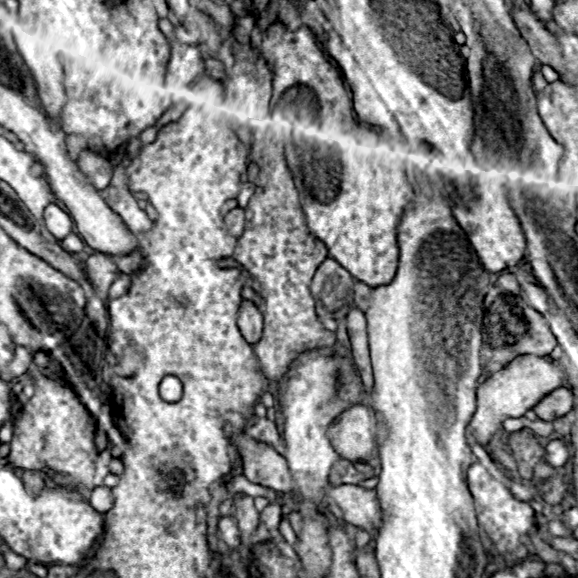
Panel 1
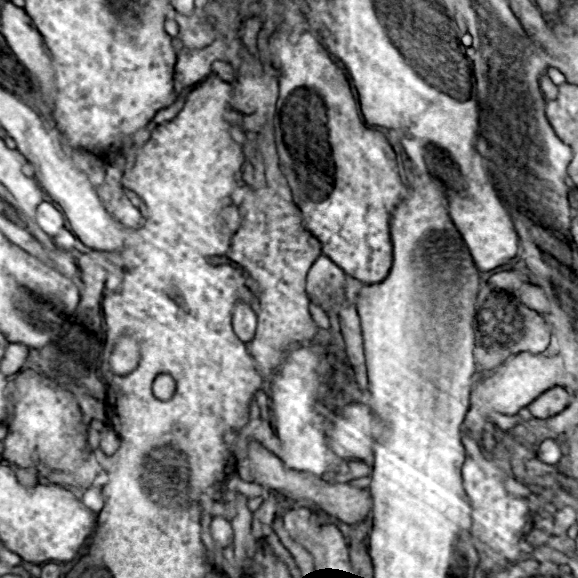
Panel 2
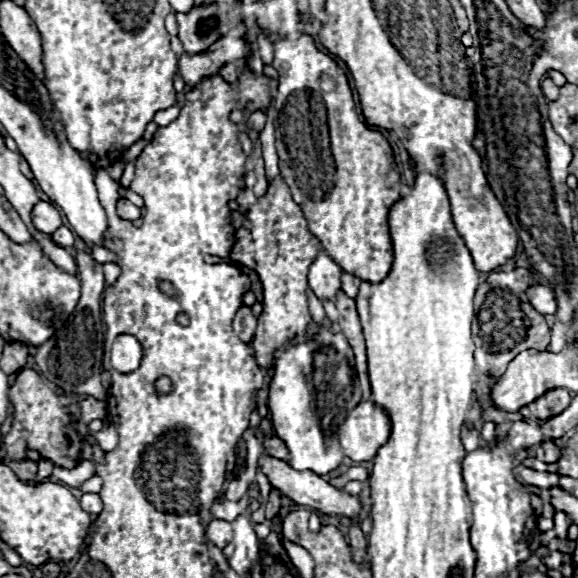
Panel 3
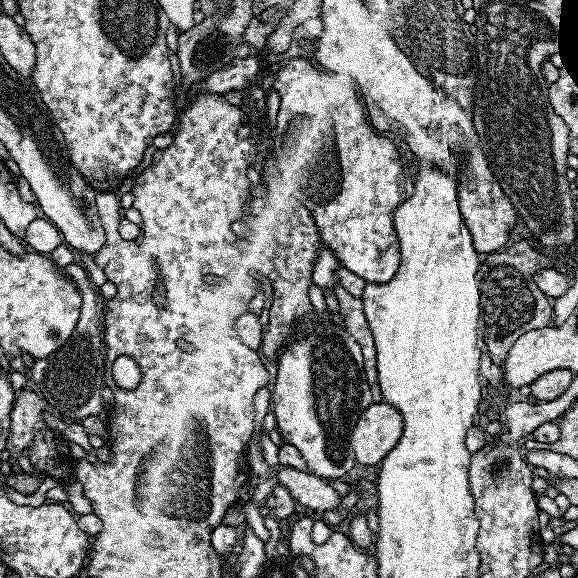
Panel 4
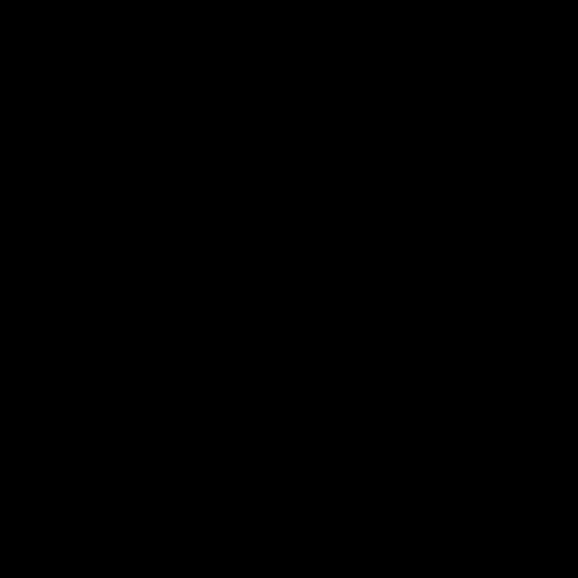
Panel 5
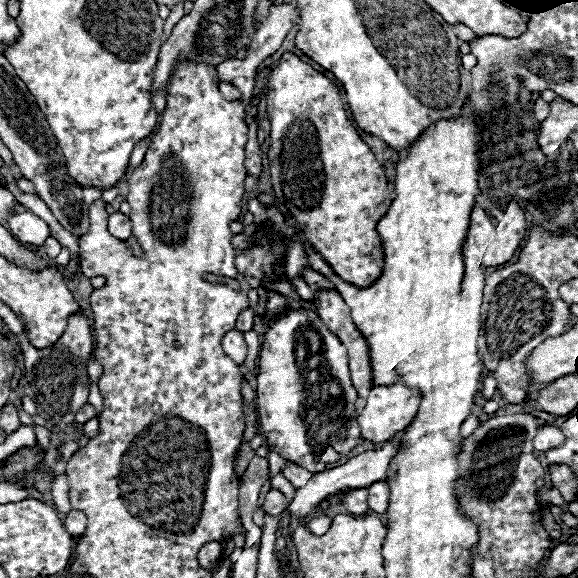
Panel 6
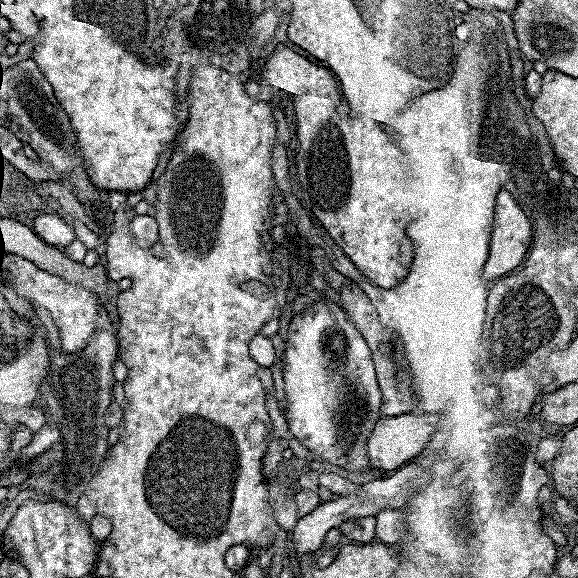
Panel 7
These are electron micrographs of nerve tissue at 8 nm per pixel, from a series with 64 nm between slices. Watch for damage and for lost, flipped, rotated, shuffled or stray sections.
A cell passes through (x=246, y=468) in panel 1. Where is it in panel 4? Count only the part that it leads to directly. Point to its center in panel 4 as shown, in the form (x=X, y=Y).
(x=312, y=491)

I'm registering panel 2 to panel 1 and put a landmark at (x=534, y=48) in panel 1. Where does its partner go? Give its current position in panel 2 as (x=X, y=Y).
(x=540, y=50)

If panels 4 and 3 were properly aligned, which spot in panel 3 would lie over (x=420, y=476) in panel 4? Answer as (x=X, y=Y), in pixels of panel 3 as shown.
(x=414, y=473)

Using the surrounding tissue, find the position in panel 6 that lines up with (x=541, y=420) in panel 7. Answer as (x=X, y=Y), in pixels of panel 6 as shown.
(x=535, y=412)

